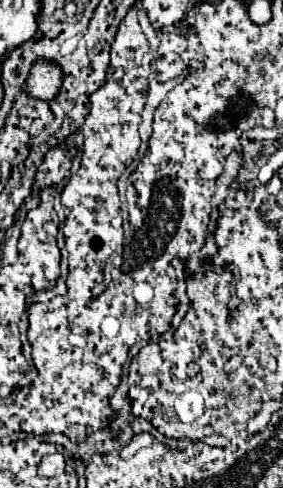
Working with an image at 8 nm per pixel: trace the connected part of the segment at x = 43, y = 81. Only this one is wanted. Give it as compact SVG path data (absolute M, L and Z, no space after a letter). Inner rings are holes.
M35 63L27 79L27 91L39 99L53 99L59 93L61 73L53 63Z

